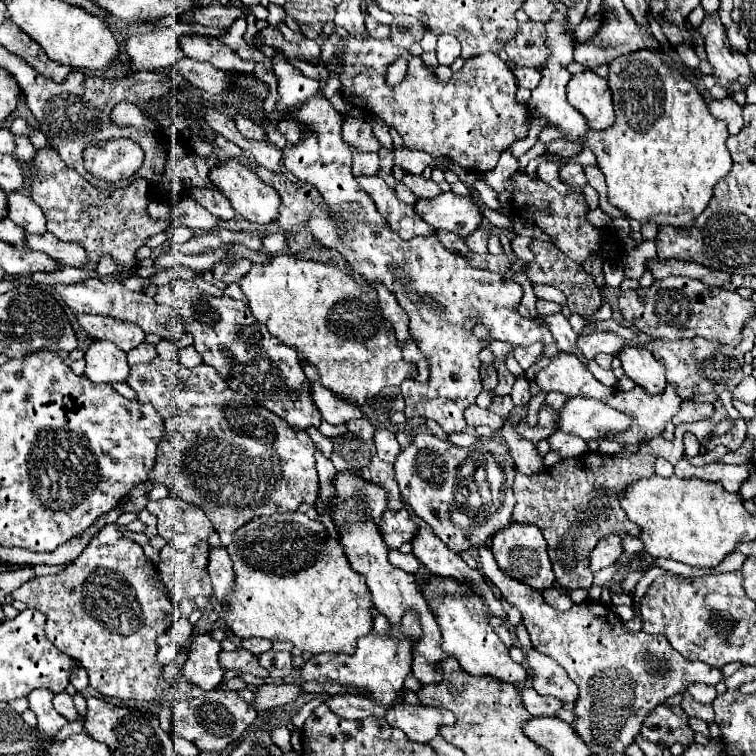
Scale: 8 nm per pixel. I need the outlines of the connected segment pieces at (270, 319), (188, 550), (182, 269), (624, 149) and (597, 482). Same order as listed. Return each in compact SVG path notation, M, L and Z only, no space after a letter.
M322 248L320 254L310 258L298 258L290 254L280 254L270 258L270 264L252 264L252 270L240 280L240 288L248 298L254 318L270 330L286 346L296 346L306 354L306 360L314 364L320 372L320 380L332 392L348 396L350 400L364 404L370 396L376 396L386 386L400 386L404 380L412 378L416 372L414 362L402 358L402 350L394 344L394 332L378 308L378 296L368 282L356 282L350 274L314 260L344 260L336 250Z
M190 534L174 536L174 540L170 540L160 550L158 572L160 572L160 578L164 580L164 584L168 586L168 590L170 590L170 594L172 594L176 604L180 600L184 600L184 598L194 600L196 596L210 596L212 584L210 584L210 576L206 572L208 552L210 552L210 544L206 540L200 540L200 538L190 536Z
M231 244L222 245L220 248L214 250L214 252L212 251L197 256L185 256L180 253L175 255L170 253L162 254L155 260L155 265L159 270L150 275L149 278L161 271L167 270L167 283L178 278L190 280L206 293L220 297L223 295L223 290L214 287L214 285L205 282L201 278L197 278L196 272L212 269L214 263L224 258L230 246Z
M638 50L614 58L608 64L608 88L614 100L616 122L606 132L588 130L582 142L596 154L606 178L610 204L638 222L652 220L656 224L678 224L684 228L686 224L694 224L694 218L710 202L714 186L732 168L732 158L726 148L726 122L714 118L696 84L654 50Z
M676 432L672 442L656 436L636 454L608 456L602 452L586 452L576 458L564 458L538 474L526 476L516 472L514 496L518 502L512 520L518 524L534 524L542 530L558 584L566 586L568 590L590 588L592 572L588 564L590 552L594 550L598 540L606 538L608 534L622 532L634 538L640 536L640 528L628 520L626 512L620 506L620 494L632 482L644 476L654 476L656 458L664 458L674 466L682 458L682 454L682 436Z

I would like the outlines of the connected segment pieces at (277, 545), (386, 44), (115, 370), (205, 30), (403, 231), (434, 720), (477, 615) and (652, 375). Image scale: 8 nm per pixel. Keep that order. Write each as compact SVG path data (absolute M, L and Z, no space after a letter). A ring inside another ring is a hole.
M302 512L260 516L236 530L232 544L226 550L234 564L236 586L228 596L224 616L228 628L238 638L292 642L302 652L316 656L324 652L354 654L356 640L372 632L376 608L366 582L350 568L338 538L330 536L318 520L310 520Z
M340 38L328 68L336 72L342 84L342 96L356 108L368 108L374 116L394 126L410 150L422 150L430 156L446 156L454 164L472 170L488 172L498 164L500 154L516 140L526 138L530 112L526 104L516 102L516 82L508 66L496 54L474 56L454 72L448 84L440 82L422 58L394 46L390 38ZM404 56L410 66L406 78L396 86L386 86L386 68Z
M100 340L92 342L84 358L86 358L84 376L88 376L96 384L126 382L130 374L126 352L122 352L110 342L100 342Z
M178 22L170 28L154 28L146 34L136 34L126 42L126 54L130 56L132 70L162 70L170 64L176 64L184 58L184 50L180 38L184 34L200 34L200 36L216 36L220 38L224 30L216 26L202 24L184 24Z
M360 176L356 178L360 188L368 192L368 196L374 200L378 212L382 212L382 216L386 216L390 228L394 228L394 232L398 232L402 238L414 238L414 236L432 236L434 230L414 212L412 206L400 202L394 194L394 190L380 178L366 178Z
M406 702L394 704L386 720L390 726L400 728L410 740L428 744L434 736L440 734L442 726L456 724L456 716L446 708L432 708L432 706L410 706Z
M430 578L420 588L430 608L436 612L436 622L444 638L442 648L452 654L462 664L462 668L466 668L466 672L470 672L472 676L492 676L500 682L512 682L516 686L524 686L524 682L528 682L530 672L510 658L508 648L500 642L492 626L488 624L488 608L480 596L474 596L454 578Z
M624 348L622 356L618 356L622 362L622 368L630 380L634 380L638 386L644 388L646 394L662 394L666 388L664 368L646 352L646 348Z

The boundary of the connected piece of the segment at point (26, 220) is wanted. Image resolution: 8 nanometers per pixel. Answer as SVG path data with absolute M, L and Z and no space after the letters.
M10 192L8 194L8 218L22 226L28 234L42 234L46 232L46 218L40 210L40 206L22 192Z

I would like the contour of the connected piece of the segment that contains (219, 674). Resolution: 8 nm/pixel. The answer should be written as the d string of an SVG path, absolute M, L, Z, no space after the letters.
M200 634L190 644L188 660L182 666L182 676L200 688L218 688L224 682L226 670L222 668L218 656L222 646L212 634Z

